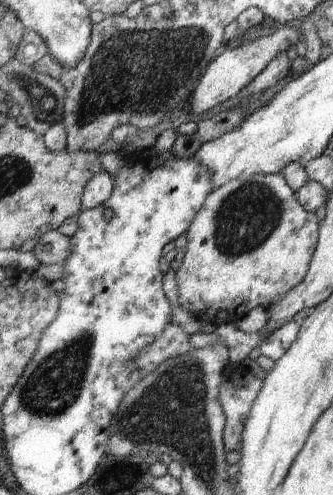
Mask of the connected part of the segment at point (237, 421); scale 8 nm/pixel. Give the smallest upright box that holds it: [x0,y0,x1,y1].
[219,362,263,452]

